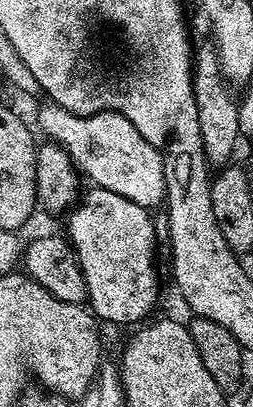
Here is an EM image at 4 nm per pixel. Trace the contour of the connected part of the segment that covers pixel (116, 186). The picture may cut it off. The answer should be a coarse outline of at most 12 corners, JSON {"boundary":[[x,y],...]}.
{"boundary":[[39,109],[44,138],[92,186],[145,210],[167,196],[163,154],[123,113]]}

